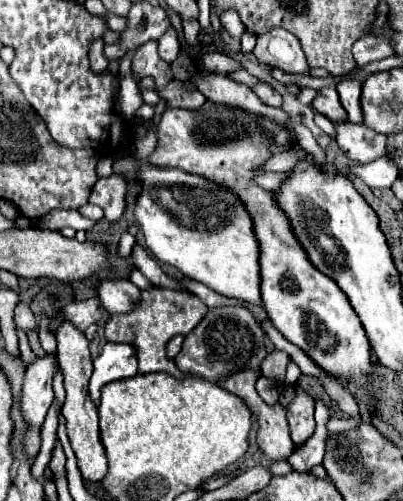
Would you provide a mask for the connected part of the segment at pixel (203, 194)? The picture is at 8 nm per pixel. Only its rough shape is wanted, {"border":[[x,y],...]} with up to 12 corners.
{"border":[[140,167],[154,257],[262,307],[258,243],[228,187]]}

